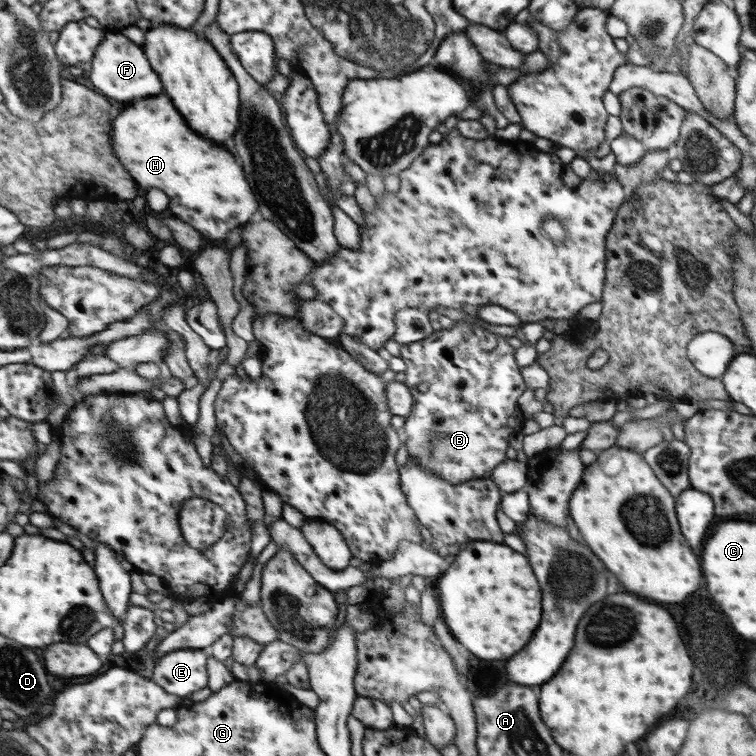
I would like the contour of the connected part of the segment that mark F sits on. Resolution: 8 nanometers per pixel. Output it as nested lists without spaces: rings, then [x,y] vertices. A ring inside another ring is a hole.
[[[107,30],[107,39],[100,46],[92,64],[93,70],[89,77],[107,97],[114,96],[122,102],[134,102],[146,96],[162,94],[162,82],[150,64],[145,47],[132,42],[121,32]]]

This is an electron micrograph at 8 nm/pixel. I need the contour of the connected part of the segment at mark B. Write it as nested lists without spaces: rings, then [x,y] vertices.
[[[456,322],[451,330],[434,331],[424,340],[401,345],[400,356],[406,363],[403,383],[410,389],[415,402],[412,412],[405,417],[402,430],[409,457],[429,466],[452,484],[492,476],[492,472],[505,462],[506,448],[524,424],[518,398],[527,386],[524,386],[520,367],[514,362],[514,348],[506,341],[506,336],[492,334],[474,324]]]

